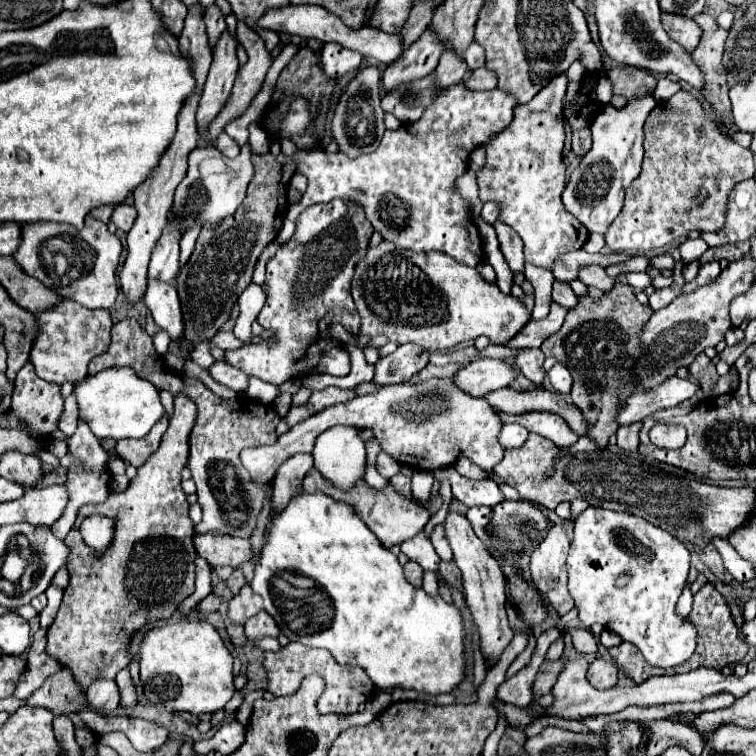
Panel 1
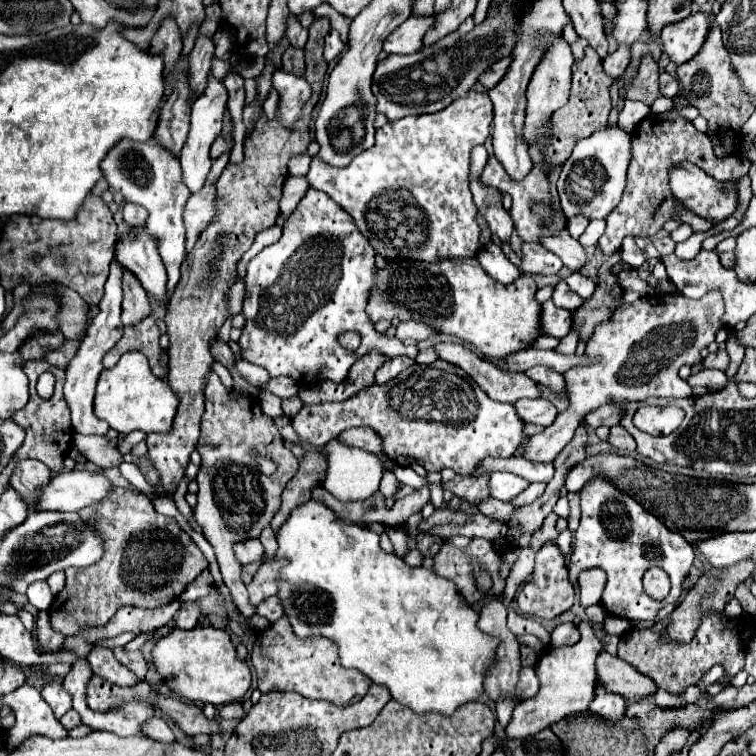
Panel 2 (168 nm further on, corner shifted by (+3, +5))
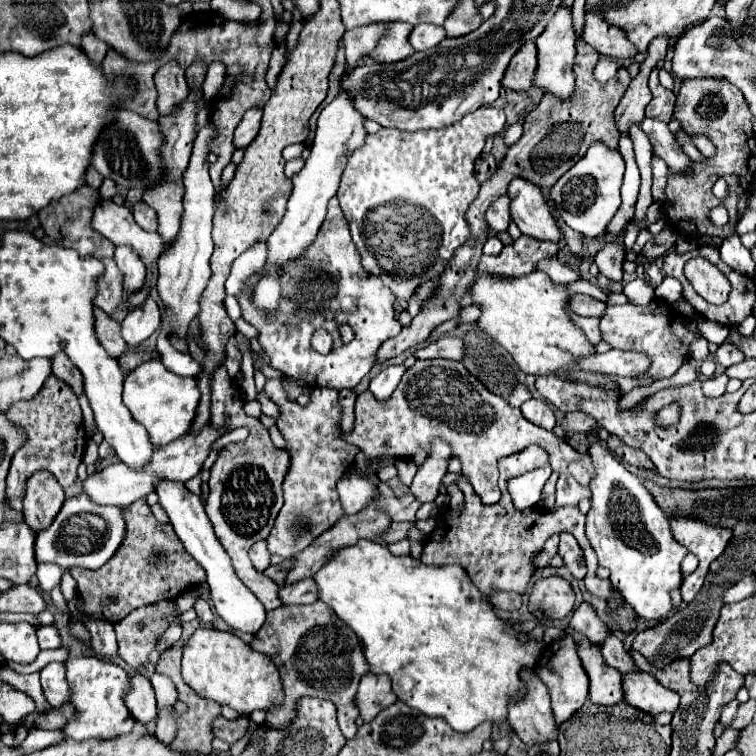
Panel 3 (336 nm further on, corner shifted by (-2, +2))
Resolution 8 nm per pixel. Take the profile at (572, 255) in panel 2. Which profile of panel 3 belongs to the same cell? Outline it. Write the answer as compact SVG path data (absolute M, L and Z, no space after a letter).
M517 180L509 184L507 196L511 198L511 218L521 234L551 240L555 244L559 242L561 234L541 188L535 188L525 180Z

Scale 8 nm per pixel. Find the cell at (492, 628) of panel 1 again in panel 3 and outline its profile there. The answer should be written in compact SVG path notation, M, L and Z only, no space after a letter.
M523 670L527 696L509 708L509 726L517 732L525 746L557 740L557 724L551 710L549 690L531 670Z

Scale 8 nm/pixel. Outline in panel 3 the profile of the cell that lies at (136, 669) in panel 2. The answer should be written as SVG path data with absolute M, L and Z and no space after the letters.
M175 600L135 608L135 612L115 624L119 656L133 668L147 664L147 654L155 648L157 638L171 624L179 624L179 614Z

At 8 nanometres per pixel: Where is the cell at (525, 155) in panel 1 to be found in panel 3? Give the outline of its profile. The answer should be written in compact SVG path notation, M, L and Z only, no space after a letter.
M565 4L559 6L555 16L549 20L541 36L537 38L537 50L539 50L539 68L537 76L533 80L533 86L539 86L541 90L547 90L559 98L567 98L575 92L573 86L573 58L575 58L575 28L571 18L571 8Z

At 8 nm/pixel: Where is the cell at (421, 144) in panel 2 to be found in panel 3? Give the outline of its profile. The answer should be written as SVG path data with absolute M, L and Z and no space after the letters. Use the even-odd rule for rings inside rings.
M483 106L467 114L457 124L441 130L407 132L397 128L381 128L375 134L367 134L365 144L349 154L337 198L349 222L351 238L361 254L363 270L381 278L395 298L407 302L423 282L437 278L459 244L467 240L469 228L465 222L465 212L479 192L479 182L475 180L475 160L481 156L485 138L501 132L503 126L503 110ZM379 230L385 230L385 242L367 242L367 238Z

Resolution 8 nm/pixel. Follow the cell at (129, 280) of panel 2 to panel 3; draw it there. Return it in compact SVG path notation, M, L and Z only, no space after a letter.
M153 298L131 310L123 320L123 338L129 346L141 346L161 326L161 312Z

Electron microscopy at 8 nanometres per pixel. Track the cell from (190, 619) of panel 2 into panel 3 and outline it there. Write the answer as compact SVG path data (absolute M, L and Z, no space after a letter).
M171 624L165 632L163 632L163 636L159 638L159 642L157 642L157 646L155 646L155 650L159 650L159 652L163 652L163 650L167 650L167 648L171 648L177 640L181 638L181 626L175 626L175 624Z

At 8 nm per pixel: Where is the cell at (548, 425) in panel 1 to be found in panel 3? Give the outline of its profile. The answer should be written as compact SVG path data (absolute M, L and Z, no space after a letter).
M531 398L531 400L527 400L527 402L521 406L521 414L523 414L529 422L533 422L533 424L545 428L545 430L553 430L553 426L555 426L553 410L551 410L551 408L547 406L547 402L541 400L541 398Z

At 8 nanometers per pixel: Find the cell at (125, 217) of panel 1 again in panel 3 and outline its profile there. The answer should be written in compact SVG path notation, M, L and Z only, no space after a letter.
M137 202L133 206L133 216L135 216L135 222L147 230L147 232L155 232L157 230L157 214L151 206L147 206L145 202Z

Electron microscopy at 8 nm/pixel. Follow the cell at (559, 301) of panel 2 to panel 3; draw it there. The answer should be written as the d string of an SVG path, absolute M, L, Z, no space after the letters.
M573 294L571 298L571 312L579 314L579 316L595 316L595 318L601 318L605 314L605 304L587 296L587 294Z

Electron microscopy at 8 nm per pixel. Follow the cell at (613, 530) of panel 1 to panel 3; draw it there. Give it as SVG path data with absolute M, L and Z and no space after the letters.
M589 430L585 436L589 444L589 456L591 460L595 460L595 470L597 470L595 480L591 480L593 498L591 498L591 510L587 512L587 538L597 552L599 566L611 572L609 576L611 584L621 590L623 598L635 608L635 612L647 620L651 618L663 620L671 612L669 592L681 586L679 564L687 554L687 548L675 542L675 538L671 536L671 528L667 524L667 516L657 506L655 498L647 492L643 482L637 476L633 476L625 466L621 466L621 462L617 462L615 456L607 448L601 446L595 430Z

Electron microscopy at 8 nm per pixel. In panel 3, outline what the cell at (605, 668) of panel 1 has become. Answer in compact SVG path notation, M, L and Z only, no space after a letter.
M647 672L625 674L623 690L627 704L653 716L661 712L673 714L679 708L679 696L673 690L665 688L659 680L655 680Z

